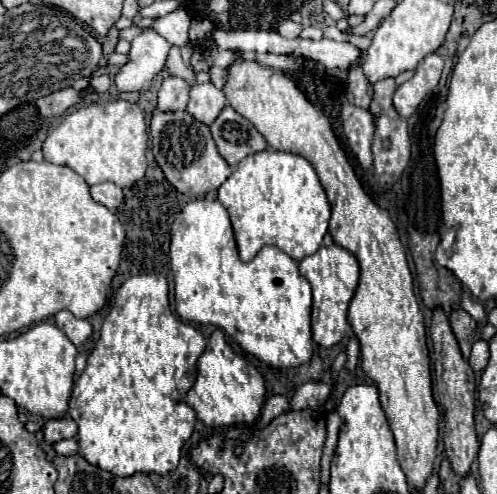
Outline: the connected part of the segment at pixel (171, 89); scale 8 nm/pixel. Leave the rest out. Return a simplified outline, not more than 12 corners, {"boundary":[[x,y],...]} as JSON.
{"boundary":[[178,76],[164,78],[158,110],[186,110],[188,84]]}

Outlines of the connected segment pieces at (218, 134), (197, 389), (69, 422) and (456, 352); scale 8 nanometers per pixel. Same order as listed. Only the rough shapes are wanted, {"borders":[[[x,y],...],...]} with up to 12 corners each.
{"borders":[[[230,104],[210,132],[232,168],[248,154],[268,148],[254,124]],[[216,328],[182,398],[210,428],[250,426],[264,378]],[[72,418],[46,420],[44,440],[54,444],[74,438],[78,426]],[[432,312],[434,380],[452,470],[480,448],[476,380],[448,314]]]}

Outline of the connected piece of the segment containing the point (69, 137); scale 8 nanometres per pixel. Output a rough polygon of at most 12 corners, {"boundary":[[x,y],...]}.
{"boundary":[[84,102],[44,140],[44,158],[90,186],[146,174],[138,104]]}

